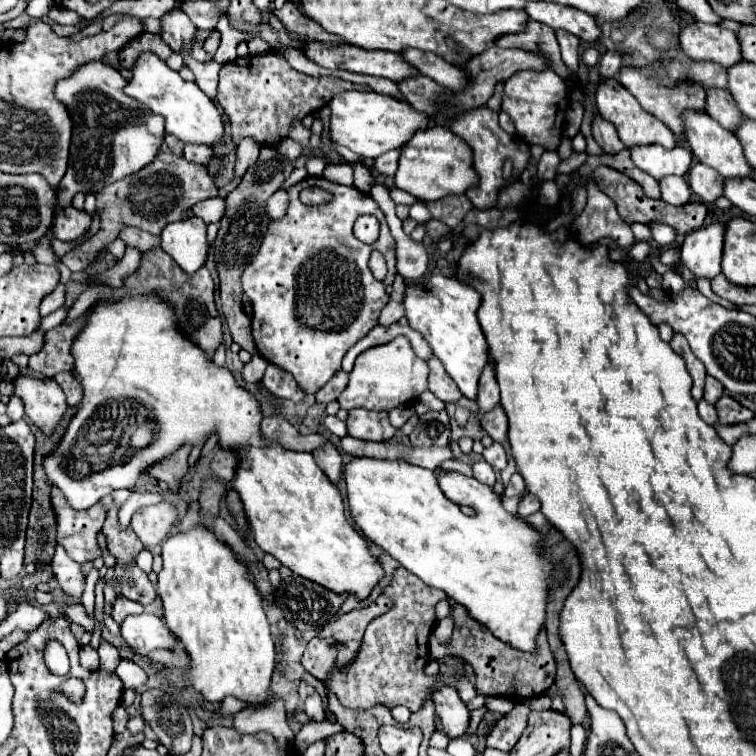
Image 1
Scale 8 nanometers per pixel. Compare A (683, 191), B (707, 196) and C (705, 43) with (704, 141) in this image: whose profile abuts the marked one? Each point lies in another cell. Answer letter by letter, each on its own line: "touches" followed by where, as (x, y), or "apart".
A: apart
B: touches (710, 167)
C: apart

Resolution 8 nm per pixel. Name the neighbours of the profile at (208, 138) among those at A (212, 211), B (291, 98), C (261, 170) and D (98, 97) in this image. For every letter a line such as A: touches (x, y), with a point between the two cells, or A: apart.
A: apart
B: touches (221, 111)
C: apart
D: touches (144, 107)

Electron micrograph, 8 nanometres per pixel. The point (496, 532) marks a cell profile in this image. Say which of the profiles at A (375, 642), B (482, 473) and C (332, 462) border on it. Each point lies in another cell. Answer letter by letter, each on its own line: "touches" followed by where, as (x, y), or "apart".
A: touches (423, 582)
B: touches (481, 481)
C: touches (342, 470)

